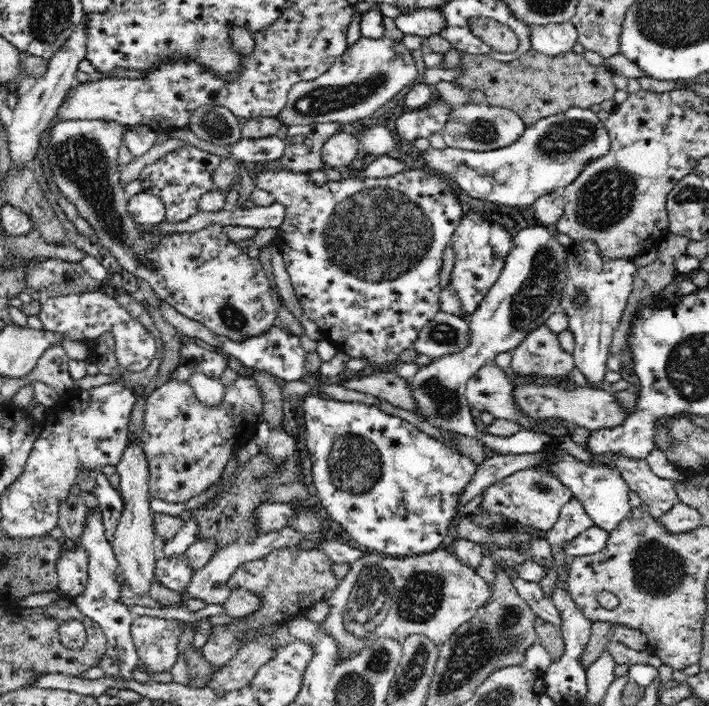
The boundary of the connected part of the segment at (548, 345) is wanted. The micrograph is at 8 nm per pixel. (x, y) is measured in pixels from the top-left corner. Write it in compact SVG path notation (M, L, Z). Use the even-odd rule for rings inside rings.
M542 325L513 350L511 367L516 382L528 381L532 375L569 380L576 363L573 354L560 346L558 335Z

